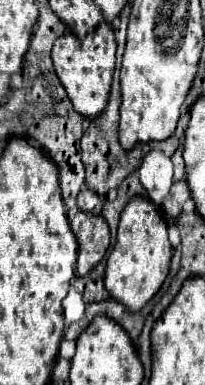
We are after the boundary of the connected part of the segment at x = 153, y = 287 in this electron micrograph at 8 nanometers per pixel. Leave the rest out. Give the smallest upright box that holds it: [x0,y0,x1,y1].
[104,198,172,312]

